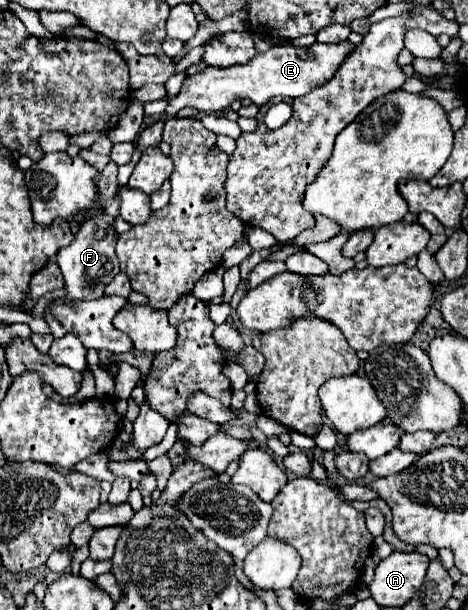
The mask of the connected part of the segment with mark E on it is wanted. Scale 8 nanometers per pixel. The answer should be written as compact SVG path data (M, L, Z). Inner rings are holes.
M343 41L337 45L323 45L313 43L311 47L295 47L295 45L281 45L271 47L265 53L257 53L245 65L231 65L231 67L207 67L201 73L195 73L185 79L181 93L175 99L169 99L169 105L163 113L165 119L175 117L183 107L195 107L205 113L217 113L227 109L235 99L251 99L257 107L265 105L271 97L301 97L307 95L317 85L325 85L341 67L341 63L353 53L355 45L351 41Z

